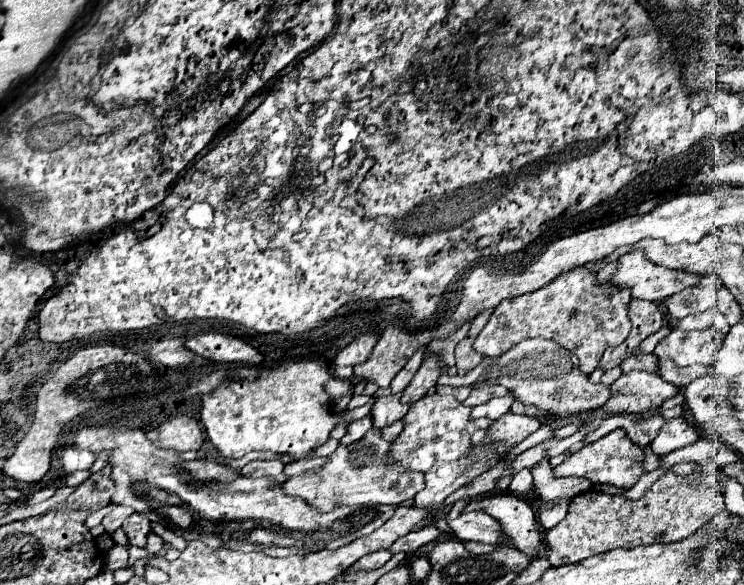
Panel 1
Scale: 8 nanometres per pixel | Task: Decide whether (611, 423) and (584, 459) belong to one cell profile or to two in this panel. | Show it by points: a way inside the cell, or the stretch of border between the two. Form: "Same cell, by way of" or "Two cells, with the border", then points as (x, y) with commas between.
Two cells, with the border (584, 444), (594, 443), (594, 441), (605, 437), (608, 433), (622, 428), (637, 446), (643, 448)

